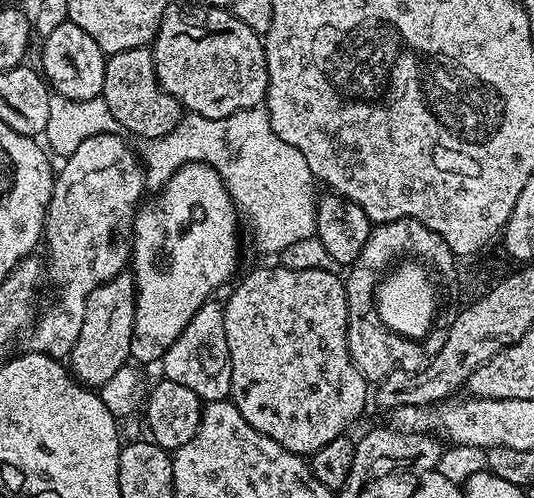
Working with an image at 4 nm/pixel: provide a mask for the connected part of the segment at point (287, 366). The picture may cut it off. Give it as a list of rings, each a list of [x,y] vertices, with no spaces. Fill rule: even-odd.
[[[259,267],[251,271],[239,284],[234,284],[235,292],[225,299],[225,337],[229,341],[229,357],[231,358],[231,393],[230,402],[265,437],[273,437],[277,445],[289,449],[295,455],[310,457],[321,445],[329,445],[338,435],[344,434],[347,426],[369,407],[369,383],[353,365],[351,354],[347,348],[347,297],[344,280],[339,279],[331,271],[322,271],[319,267]]]

